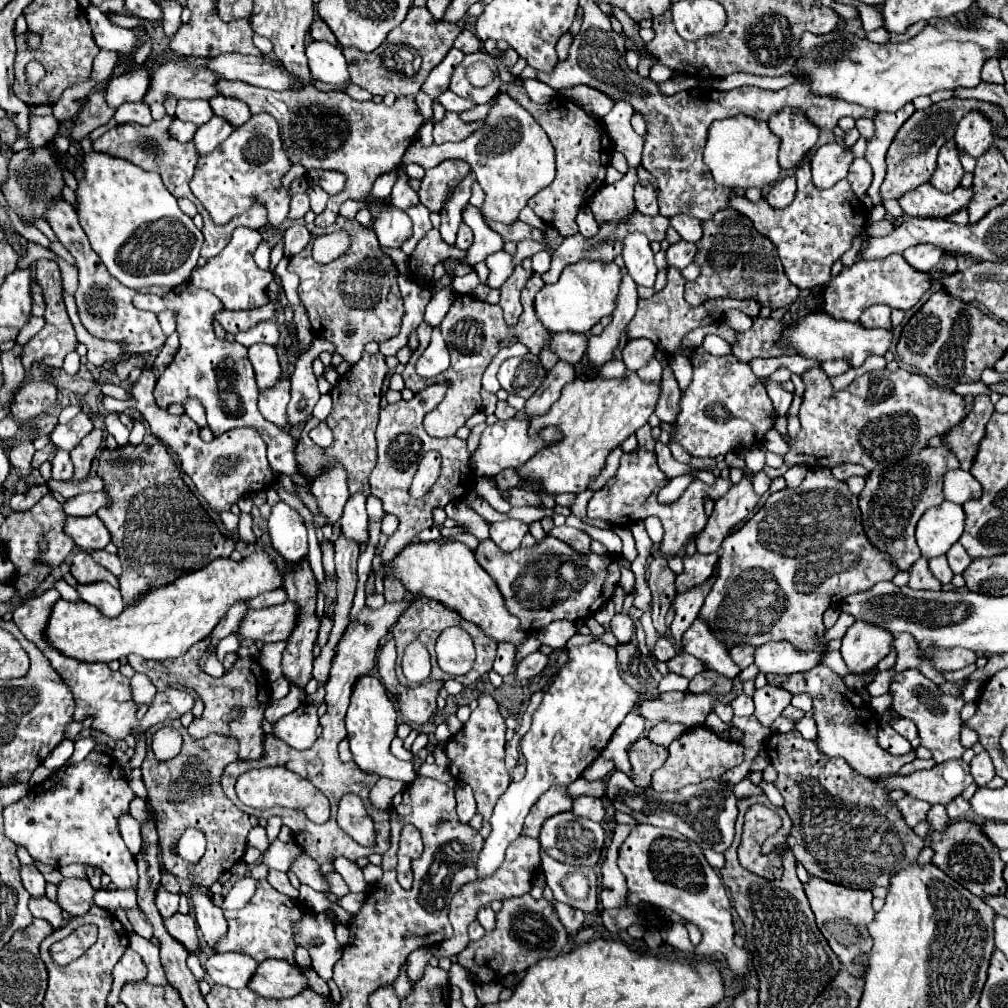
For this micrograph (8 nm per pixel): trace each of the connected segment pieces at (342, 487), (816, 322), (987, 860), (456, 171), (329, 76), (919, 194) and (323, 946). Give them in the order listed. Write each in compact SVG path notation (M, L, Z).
M333 468L329 472L323 472L313 484L311 492L315 494L317 506L319 506L319 516L313 514L313 524L315 528L325 526L325 524L335 524L341 518L343 506L349 498L349 490L343 478L343 468Z
M813 312L809 316L805 316L799 322L793 322L787 330L785 336L781 338L781 344L793 344L793 348L797 348L797 354L805 356L805 358L815 358L819 362L827 362L827 360L849 360L851 366L861 366L865 362L867 356L871 354L885 354L891 346L891 330L885 328L863 328L859 322L849 322L849 320L837 320L827 312Z
M951 822L951 826L945 832L933 832L931 834L931 848L933 848L933 858L931 862L943 870L949 878L965 886L969 892L973 892L979 898L987 896L999 896L1007 892L1007 886L1003 882L1003 860L999 858L999 850L981 836L977 826L973 822Z
M445 160L439 166L427 170L419 190L421 204L425 204L431 212L441 212L445 200L459 184L457 176L467 176L469 170L469 164L462 160Z
M313 40L307 44L307 58L311 76L315 80L327 84L343 84L349 80L349 70L345 56L341 54L341 46Z
M921 184L905 196L899 198L899 206L907 216L929 216L929 218L945 218L961 208L967 208L973 196L971 188L957 188L951 194L939 192L931 184Z
M307 910L305 916L293 924L293 940L297 946L309 950L313 970L323 980L331 980L333 966L341 958L341 946L335 938L335 928L339 924L341 920L337 916L329 918L313 910Z

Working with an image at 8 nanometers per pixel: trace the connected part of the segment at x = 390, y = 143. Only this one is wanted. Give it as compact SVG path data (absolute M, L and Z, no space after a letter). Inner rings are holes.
M221 80L217 88L223 96L243 100L249 106L251 114L269 112L277 120L283 150L291 164L301 164L307 172L321 168L345 174L345 188L339 194L329 196L327 208L315 218L315 226L321 228L335 222L329 218L337 218L339 206L345 200L367 198L373 182L381 174L387 174L401 164L403 152L417 138L417 132L425 122L425 118L417 110L413 96L397 96L397 102L393 106L385 106L383 102L357 102L345 92L321 92L311 84L299 92L273 92L247 82ZM343 110L351 110L349 118L345 116L345 120Z

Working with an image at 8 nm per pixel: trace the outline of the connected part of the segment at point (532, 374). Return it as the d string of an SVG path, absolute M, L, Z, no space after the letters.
M527 354L521 358L507 358L499 368L499 384L505 392L531 398L535 390L545 380L547 372L543 370L537 356Z

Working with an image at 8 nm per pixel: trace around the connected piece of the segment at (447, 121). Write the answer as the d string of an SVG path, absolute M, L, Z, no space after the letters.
M447 112L439 122L435 122L433 128L433 138L437 144L443 144L443 138L451 140L451 142L459 142L463 138L467 138L473 130L477 130L483 122L475 122L475 124L465 124L463 120L459 120L459 114L455 112Z

